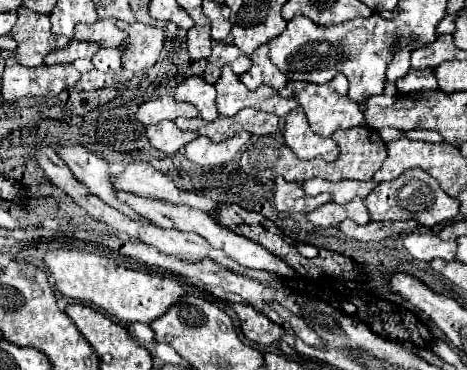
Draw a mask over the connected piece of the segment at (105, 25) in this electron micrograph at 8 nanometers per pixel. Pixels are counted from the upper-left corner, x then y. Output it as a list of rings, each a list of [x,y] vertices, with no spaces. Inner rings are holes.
[[[97,20],[93,24],[79,24],[75,28],[75,40],[91,40],[101,48],[119,48],[125,40],[125,32],[117,28],[115,20]]]

